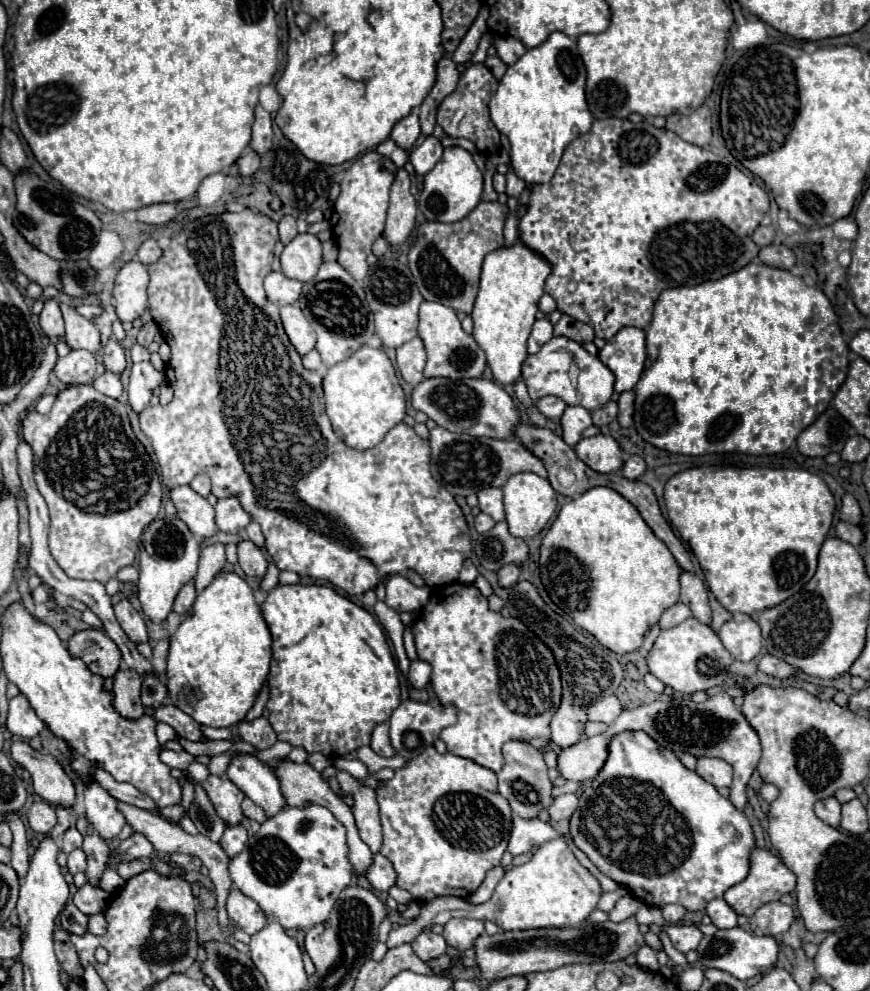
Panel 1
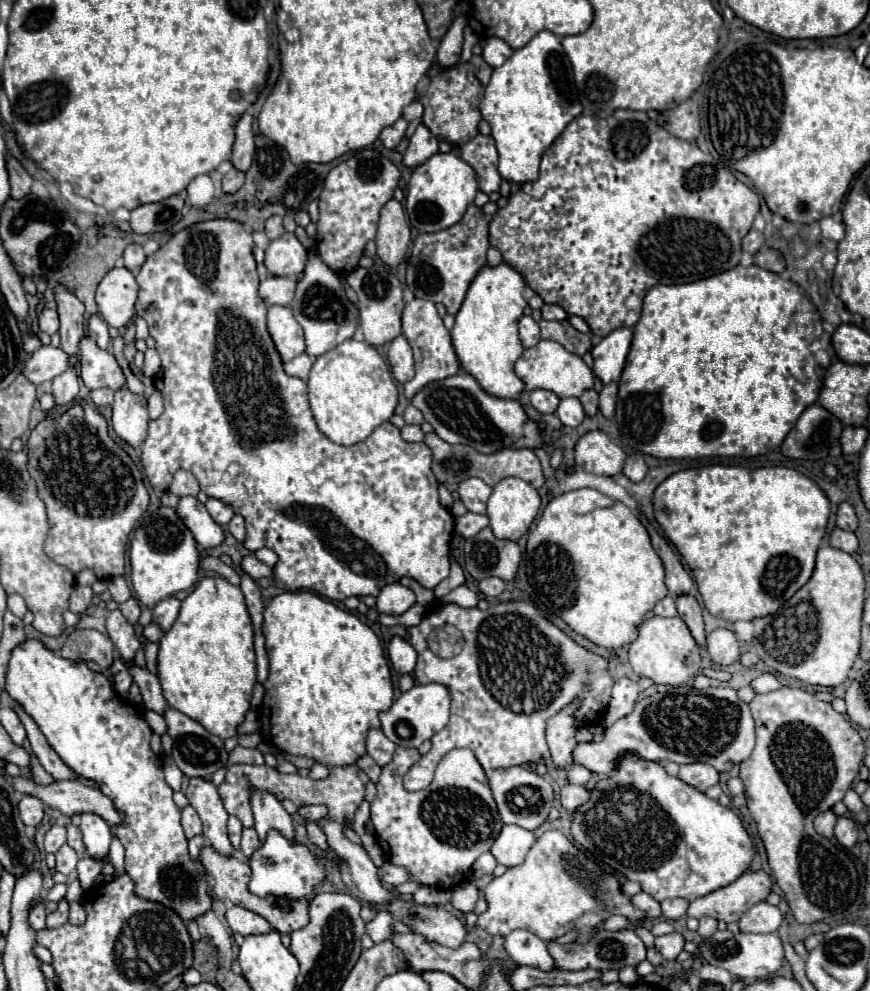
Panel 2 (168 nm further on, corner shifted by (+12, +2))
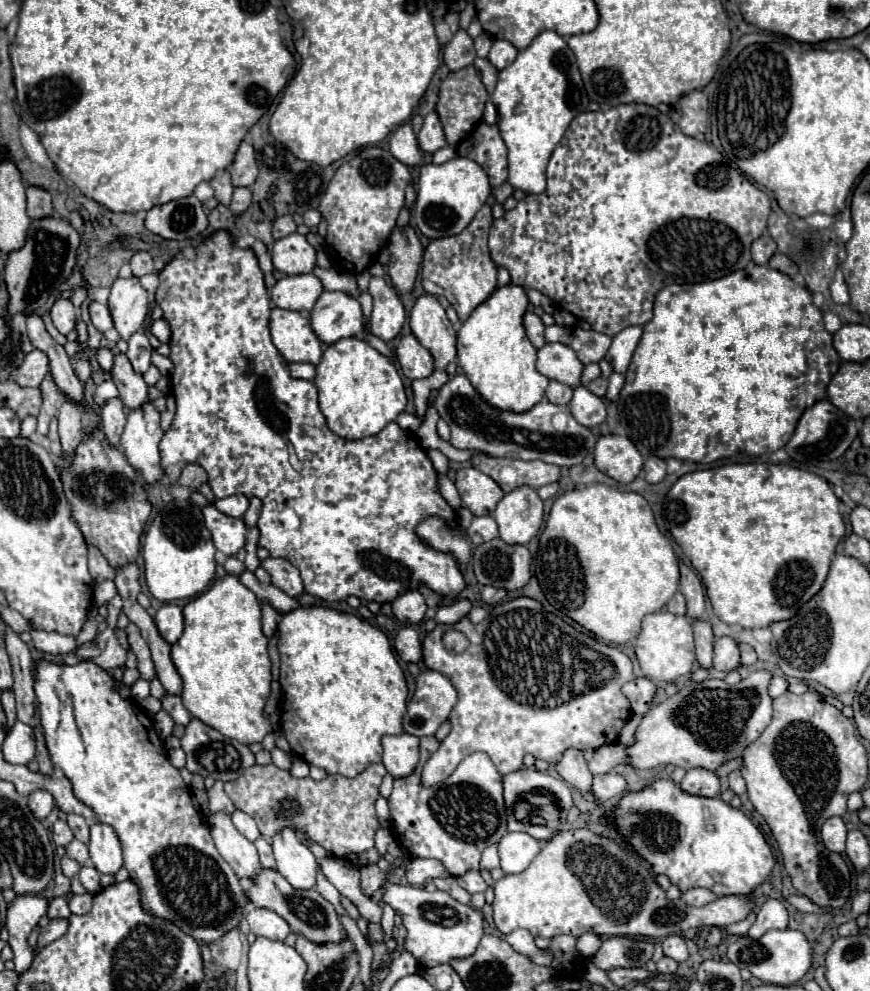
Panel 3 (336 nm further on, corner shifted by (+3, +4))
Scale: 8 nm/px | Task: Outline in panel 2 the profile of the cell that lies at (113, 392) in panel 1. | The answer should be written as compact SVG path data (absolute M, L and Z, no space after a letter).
M96 388L96 390L92 390L90 398L92 398L92 402L94 402L98 408L104 408L104 406L110 406L110 404L112 404L114 390L110 390L110 388Z

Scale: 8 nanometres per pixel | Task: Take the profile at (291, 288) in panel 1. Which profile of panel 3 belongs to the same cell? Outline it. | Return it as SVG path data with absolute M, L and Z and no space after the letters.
M297 274L277 280L271 290L271 302L277 308L311 312L317 298L323 292L323 284L315 274Z

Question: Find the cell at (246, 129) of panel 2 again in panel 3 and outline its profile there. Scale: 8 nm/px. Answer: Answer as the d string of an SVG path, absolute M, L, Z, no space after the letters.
M245 140L239 146L235 162L233 162L231 184L233 188L251 188L255 178L257 178L257 164L255 164L253 146L249 146L249 140Z

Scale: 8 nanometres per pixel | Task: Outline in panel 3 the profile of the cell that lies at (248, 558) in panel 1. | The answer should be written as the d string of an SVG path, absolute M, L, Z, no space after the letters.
M267 558L261 562L261 566L271 574L271 584L283 590L287 596L301 596L305 592L299 570L285 558Z

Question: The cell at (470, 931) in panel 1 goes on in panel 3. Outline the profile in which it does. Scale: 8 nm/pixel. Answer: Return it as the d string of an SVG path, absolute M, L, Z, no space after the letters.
M391 882L385 884L385 890L383 900L395 908L407 928L403 946L415 956L421 968L449 964L453 958L467 958L477 950L483 936L483 914L473 906L465 906L441 890L427 892L423 888L397 886Z

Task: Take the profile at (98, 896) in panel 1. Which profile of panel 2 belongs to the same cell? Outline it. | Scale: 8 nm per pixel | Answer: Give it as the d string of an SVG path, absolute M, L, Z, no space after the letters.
M62 898L62 900L58 902L58 910L52 912L52 914L48 914L46 926L48 926L48 928L58 928L58 926L66 924L66 922L68 922L68 912L70 912L70 904L68 904L66 898Z

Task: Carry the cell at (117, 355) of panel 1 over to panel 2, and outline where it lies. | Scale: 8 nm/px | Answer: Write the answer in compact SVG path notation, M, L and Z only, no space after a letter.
M92 316L92 318L90 318L90 322L88 322L88 336L94 336L96 344L98 344L102 350L108 350L108 346L110 346L108 326L106 326L106 322L104 322L100 316Z

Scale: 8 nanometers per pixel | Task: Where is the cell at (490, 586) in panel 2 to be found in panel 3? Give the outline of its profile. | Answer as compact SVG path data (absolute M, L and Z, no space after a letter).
M485 586L485 588L481 590L481 600L483 600L485 604L489 604L489 606L497 606L497 604L501 604L505 598L507 598L507 592L505 592L505 590L497 590L497 588L493 588L493 586Z

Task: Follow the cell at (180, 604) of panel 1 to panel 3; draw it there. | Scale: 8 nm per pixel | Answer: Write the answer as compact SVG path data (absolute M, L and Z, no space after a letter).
M165 604L157 610L157 616L155 616L155 624L157 624L157 630L161 634L161 638L169 644L175 644L181 634L183 634L183 614L181 614L181 608L177 604Z

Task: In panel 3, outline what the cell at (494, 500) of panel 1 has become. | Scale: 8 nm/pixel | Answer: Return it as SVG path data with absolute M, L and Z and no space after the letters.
M473 466L461 468L457 472L455 486L461 494L463 506L469 508L473 516L491 516L497 502L505 496L505 492L493 478L489 478Z

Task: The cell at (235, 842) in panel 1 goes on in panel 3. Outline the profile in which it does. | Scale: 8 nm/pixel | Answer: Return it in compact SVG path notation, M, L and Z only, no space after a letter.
M235 810L233 812L233 816L231 816L231 820L233 820L233 824L235 824L235 828L243 834L243 836L247 836L249 840L257 840L261 834L259 834L259 828L257 828L257 824L255 824L255 820L249 816L249 814L245 814L245 812L241 812L241 810Z

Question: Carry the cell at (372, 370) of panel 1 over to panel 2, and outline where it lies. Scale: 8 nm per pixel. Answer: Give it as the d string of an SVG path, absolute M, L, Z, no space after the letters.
M354 338L338 344L332 352L320 356L308 380L310 408L324 436L340 446L352 446L366 440L382 422L390 420L398 402L388 362L366 342Z

